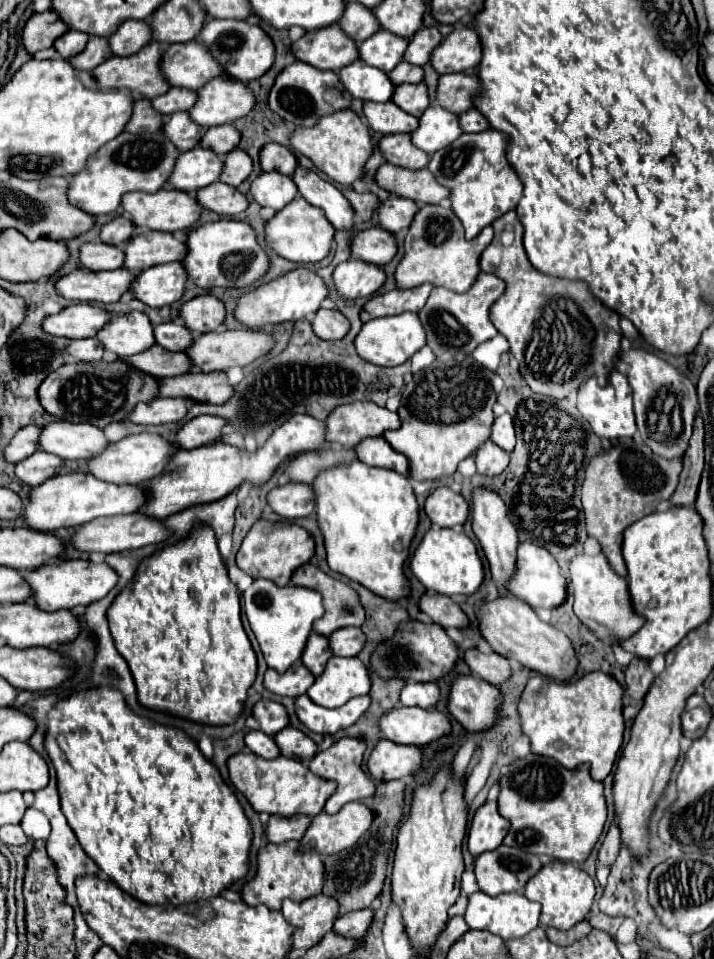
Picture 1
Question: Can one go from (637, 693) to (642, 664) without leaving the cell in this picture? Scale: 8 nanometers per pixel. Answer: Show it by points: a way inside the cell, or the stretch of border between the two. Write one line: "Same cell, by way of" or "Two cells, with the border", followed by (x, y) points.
Same cell, by way of (635, 684)

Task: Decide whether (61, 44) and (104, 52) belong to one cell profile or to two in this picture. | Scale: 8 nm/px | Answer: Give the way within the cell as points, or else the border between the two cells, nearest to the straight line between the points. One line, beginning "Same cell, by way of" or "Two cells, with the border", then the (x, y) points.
Two cells, with the border (68, 60), (72, 57), (78, 56), (80, 53), (82, 53), (82, 51), (84, 51), (91, 36)

